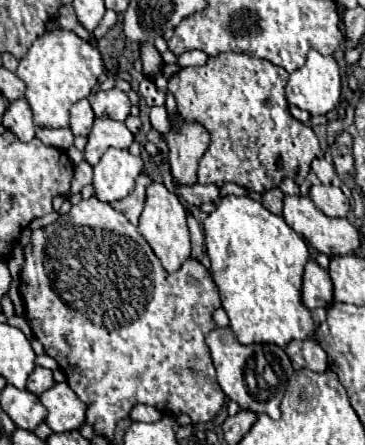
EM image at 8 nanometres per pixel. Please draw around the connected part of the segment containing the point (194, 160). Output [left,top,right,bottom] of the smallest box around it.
[165,120,211,186]

